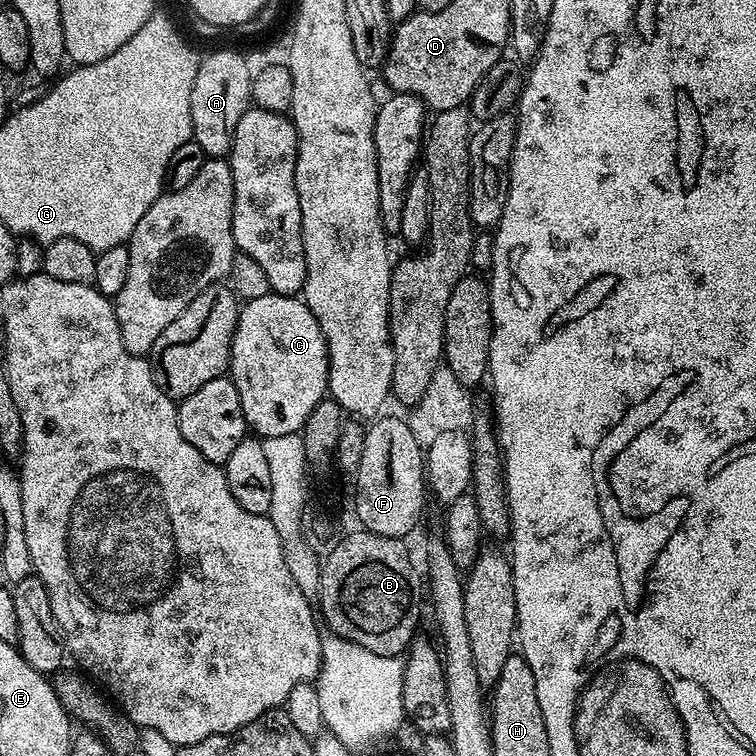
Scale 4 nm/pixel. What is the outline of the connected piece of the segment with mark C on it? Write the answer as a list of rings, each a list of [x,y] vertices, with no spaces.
[[[269,294],[247,301],[241,307],[232,339],[230,378],[238,390],[242,414],[257,437],[290,434],[303,429],[306,418],[310,418],[310,410],[325,399],[328,390],[328,347],[318,326],[318,318],[310,314],[303,299]]]

